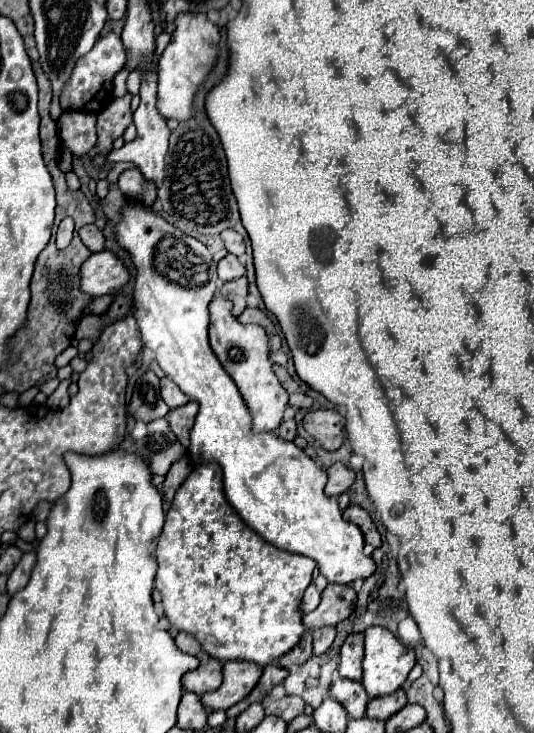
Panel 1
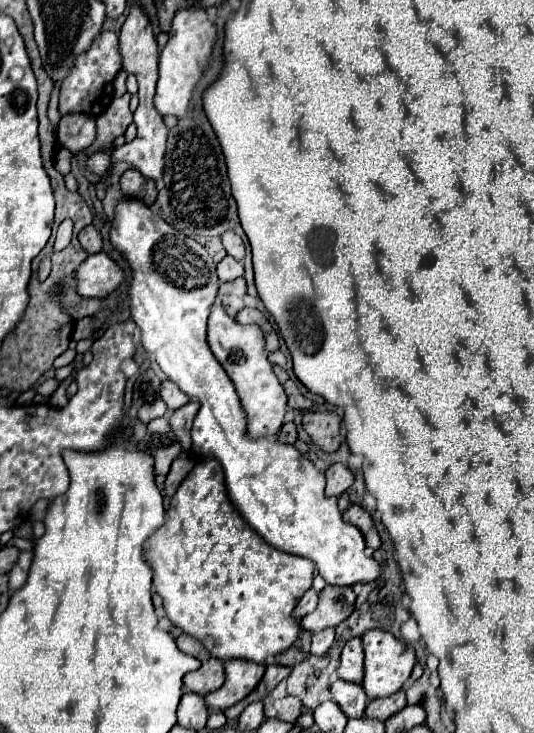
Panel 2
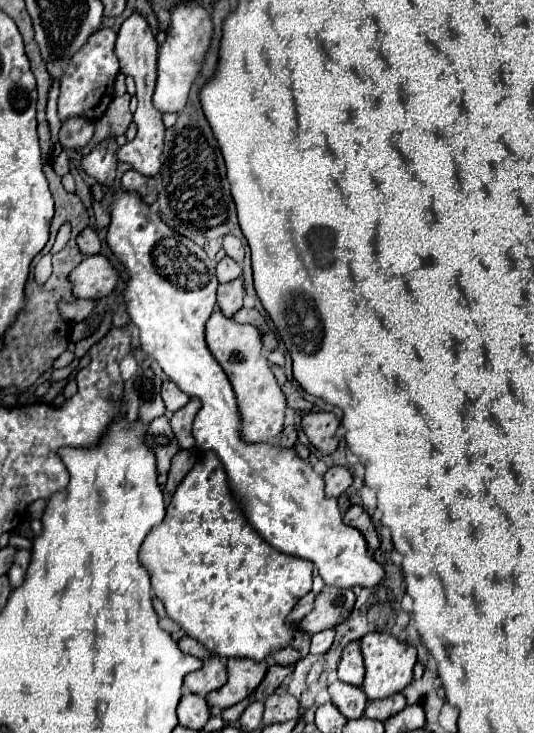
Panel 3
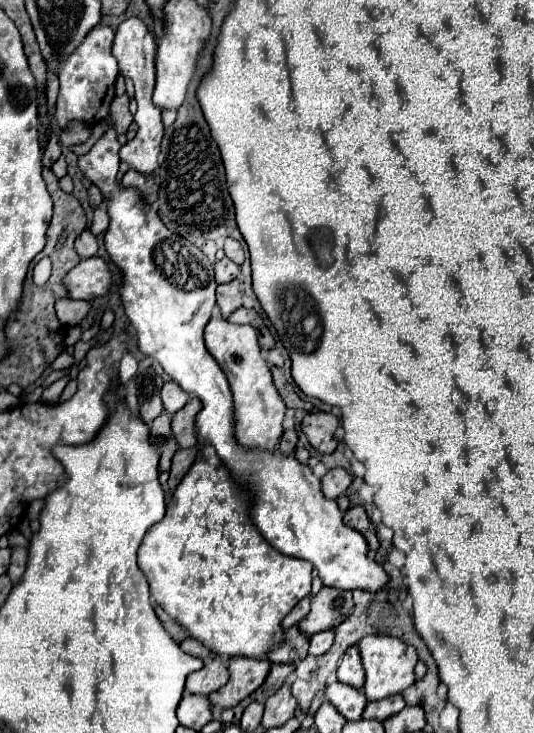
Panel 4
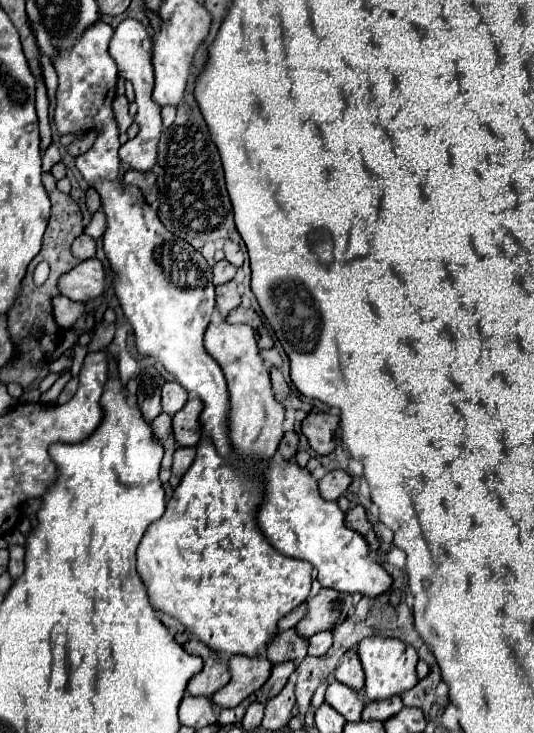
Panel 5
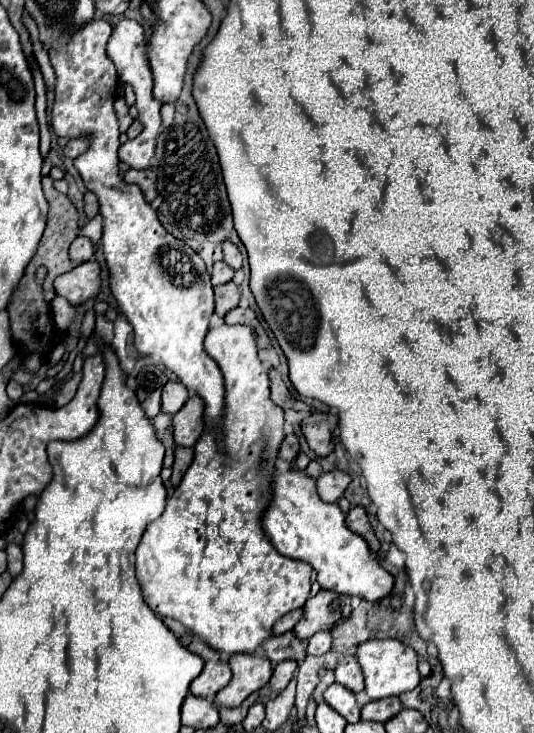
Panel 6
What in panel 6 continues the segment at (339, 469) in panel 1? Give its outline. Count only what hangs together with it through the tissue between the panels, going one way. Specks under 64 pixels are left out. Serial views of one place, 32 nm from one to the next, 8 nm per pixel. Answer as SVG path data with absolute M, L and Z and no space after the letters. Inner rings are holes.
M332 470L332 472L326 472L322 474L318 480L316 480L316 486L318 486L318 494L324 502L338 502L338 498L344 494L346 486L350 484L350 476L346 472L340 472L340 470Z

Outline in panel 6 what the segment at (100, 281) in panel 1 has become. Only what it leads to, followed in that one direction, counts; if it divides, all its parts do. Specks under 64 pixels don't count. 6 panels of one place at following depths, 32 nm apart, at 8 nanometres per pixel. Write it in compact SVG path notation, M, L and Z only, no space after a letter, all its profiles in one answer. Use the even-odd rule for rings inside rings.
M94 260L78 264L74 270L56 276L54 280L56 296L66 298L72 306L84 304L90 298L96 298L100 290L100 266Z

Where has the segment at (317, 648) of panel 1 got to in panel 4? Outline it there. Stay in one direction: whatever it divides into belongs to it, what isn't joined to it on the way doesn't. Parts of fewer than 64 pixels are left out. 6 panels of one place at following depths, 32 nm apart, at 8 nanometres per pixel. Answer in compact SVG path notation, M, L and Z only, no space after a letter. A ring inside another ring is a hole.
M324 630L324 632L314 634L310 638L310 650L308 650L308 654L320 656L320 654L328 652L328 648L332 646L332 640L334 640L334 630Z

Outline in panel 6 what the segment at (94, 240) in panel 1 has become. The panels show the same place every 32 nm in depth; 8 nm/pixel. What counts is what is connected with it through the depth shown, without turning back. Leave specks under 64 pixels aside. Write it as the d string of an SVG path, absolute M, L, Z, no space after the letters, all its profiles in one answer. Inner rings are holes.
M76 238L72 244L70 244L70 260L74 264L80 264L80 262L88 262L92 260L94 256L94 248L92 248L92 242L88 238Z

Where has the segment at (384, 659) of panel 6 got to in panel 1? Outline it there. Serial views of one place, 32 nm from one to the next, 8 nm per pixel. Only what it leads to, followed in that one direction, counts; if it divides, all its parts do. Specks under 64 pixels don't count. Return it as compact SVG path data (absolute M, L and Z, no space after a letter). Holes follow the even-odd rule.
M372 626L364 632L364 678L362 684L370 698L380 698L396 692L408 678L412 666L416 664L414 648L404 646L388 628Z

